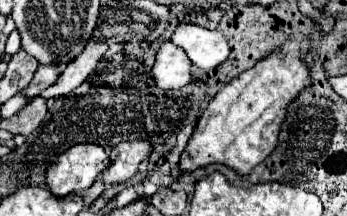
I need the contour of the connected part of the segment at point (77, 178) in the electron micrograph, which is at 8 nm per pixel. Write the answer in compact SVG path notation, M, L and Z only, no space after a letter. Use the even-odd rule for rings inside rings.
M75 144L47 168L47 188L55 196L87 190L99 172L109 166L109 156L99 144Z

